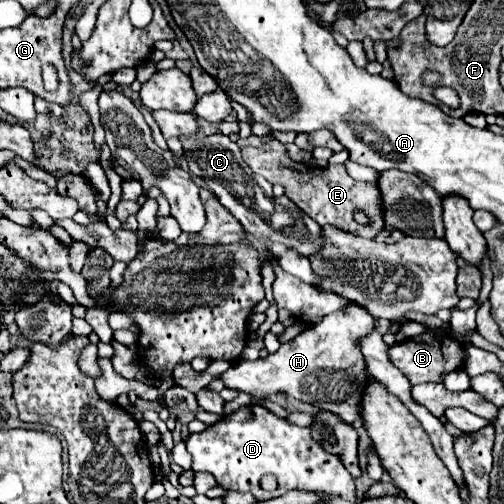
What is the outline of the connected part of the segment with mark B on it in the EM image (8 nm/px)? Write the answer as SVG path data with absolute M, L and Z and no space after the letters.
M425 332L415 338L407 338L391 348L391 362L411 380L411 384L439 382L443 372L453 372L463 364L461 344L449 336L449 332Z

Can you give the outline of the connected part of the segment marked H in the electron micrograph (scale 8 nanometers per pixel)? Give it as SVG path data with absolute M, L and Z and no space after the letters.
M347 302L343 310L309 326L293 340L281 344L281 348L267 358L253 362L239 360L231 364L231 368L221 374L221 380L227 388L237 388L249 396L271 396L285 392L301 402L331 410L351 424L361 418L363 388L371 378L359 340L375 330L375 322L377 320L363 306Z

